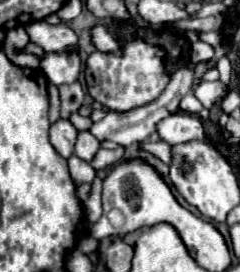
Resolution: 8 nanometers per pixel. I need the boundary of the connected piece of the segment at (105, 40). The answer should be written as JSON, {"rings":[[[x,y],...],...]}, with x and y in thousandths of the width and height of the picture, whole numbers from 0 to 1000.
{"rings":[[[396,96],[396,103],[379,110],[379,132],[388,132],[388,162],[396,162],[404,184],[421,184],[421,191],[479,191],[479,199],[504,199],[488,147],[479,147],[429,96]]]}

